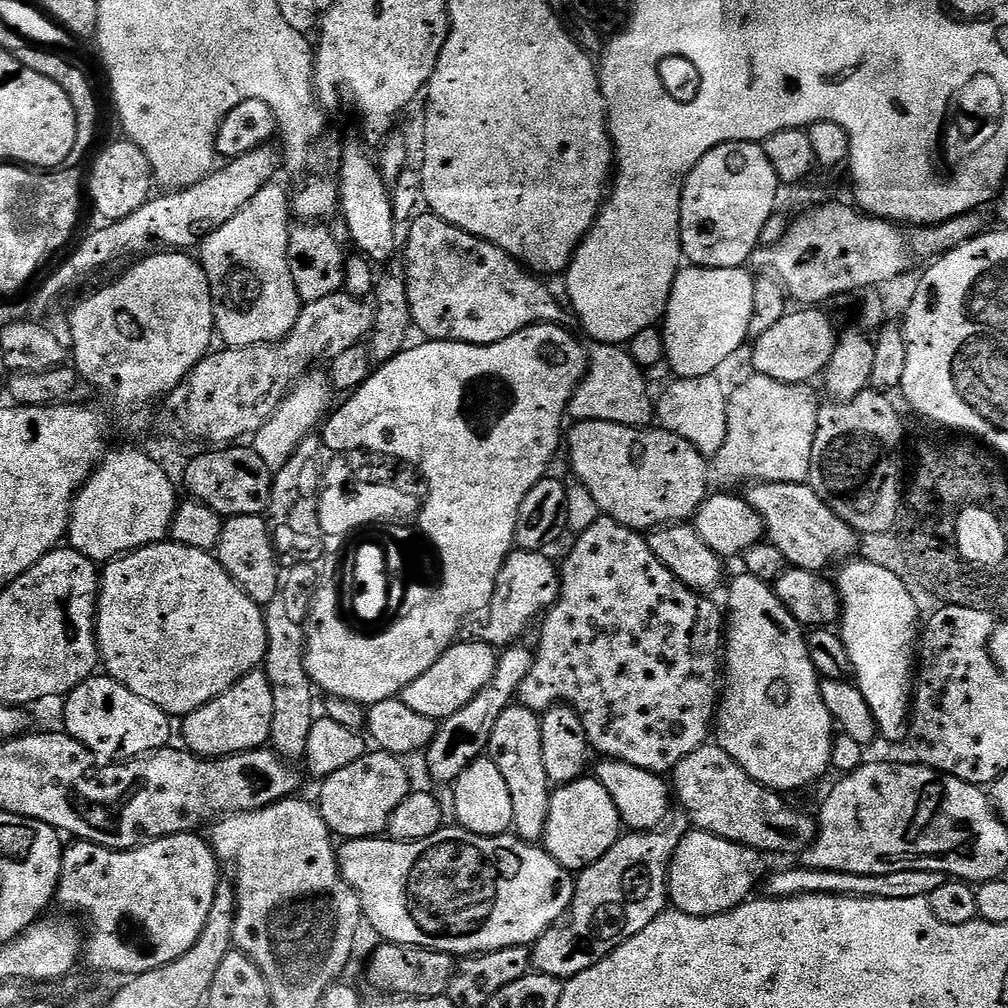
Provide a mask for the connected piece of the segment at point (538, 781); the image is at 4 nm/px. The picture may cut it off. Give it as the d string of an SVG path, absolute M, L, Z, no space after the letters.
M513 702L494 722L494 734L490 734L487 755L498 766L506 787L510 790L510 806L514 806L512 828L515 835L533 842L539 841L546 830L548 811L554 791L548 783L546 765L542 762L541 713L535 712L524 704Z

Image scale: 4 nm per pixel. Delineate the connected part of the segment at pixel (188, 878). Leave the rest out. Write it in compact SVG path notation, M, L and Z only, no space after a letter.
M190 832L160 836L123 850L76 840L64 848L55 899L61 900L69 908L69 913L81 912L84 915L83 963L85 960L96 972L121 972L122 977L131 978L174 962L196 945L202 926L206 926L206 917L210 915L210 902L214 902L218 883L216 867L218 861L211 843L205 837L203 840L200 834Z

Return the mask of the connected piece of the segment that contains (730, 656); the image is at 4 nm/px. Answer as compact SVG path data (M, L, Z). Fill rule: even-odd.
M740 574L740 577L732 584L732 589L728 592L728 608L726 604L726 671L722 676L722 699L718 704L718 711L714 717L714 736L720 748L750 774L758 783L765 788L773 789L781 794L789 794L795 788L804 788L807 784L812 784L824 771L829 771L832 762L832 742L834 739L834 721L830 710L826 710L826 702L822 702L820 693L821 677L818 675L814 662L808 653L808 642L805 639L805 629L782 606L782 602L776 597L775 591L769 585L758 582L758 578L747 574Z

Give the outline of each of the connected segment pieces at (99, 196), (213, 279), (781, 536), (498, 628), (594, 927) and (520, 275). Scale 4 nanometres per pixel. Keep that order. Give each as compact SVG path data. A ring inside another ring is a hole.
M119 138L108 144L96 156L92 164L92 173L86 176L86 192L92 195L92 204L104 222L125 219L143 206L153 195L154 177L146 154L127 138Z
M273 182L263 187L225 226L205 237L200 261L211 286L213 325L227 347L272 344L284 340L303 308L289 266L289 236L292 226L287 191Z
M766 481L753 483L748 489L748 505L762 518L767 539L782 550L785 561L791 567L823 573L827 564L835 560L844 562L857 555L858 533L842 518L838 518L809 484Z
M514 550L506 558L496 579L492 600L483 614L469 619L462 632L468 640L491 644L497 650L515 645L516 640L532 623L539 621L560 598L560 568L544 556L543 551L522 552Z
M672 824L665 832L629 831L614 842L605 856L598 858L575 877L576 893L564 917L548 925L532 949L532 968L567 982L590 970L624 940L646 930L665 911L668 898L668 868L685 834L685 825Z
M417 215L410 227L408 249L402 256L406 261L412 323L418 332L420 328L424 335L421 337L457 340L463 344L493 344L531 324L559 324L565 319L566 308L551 297L547 283L498 246L446 222L441 216Z

